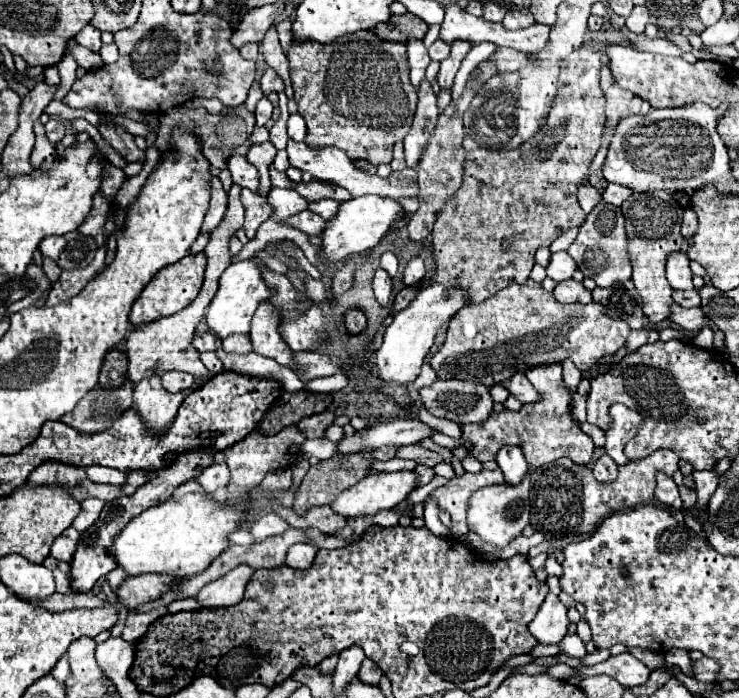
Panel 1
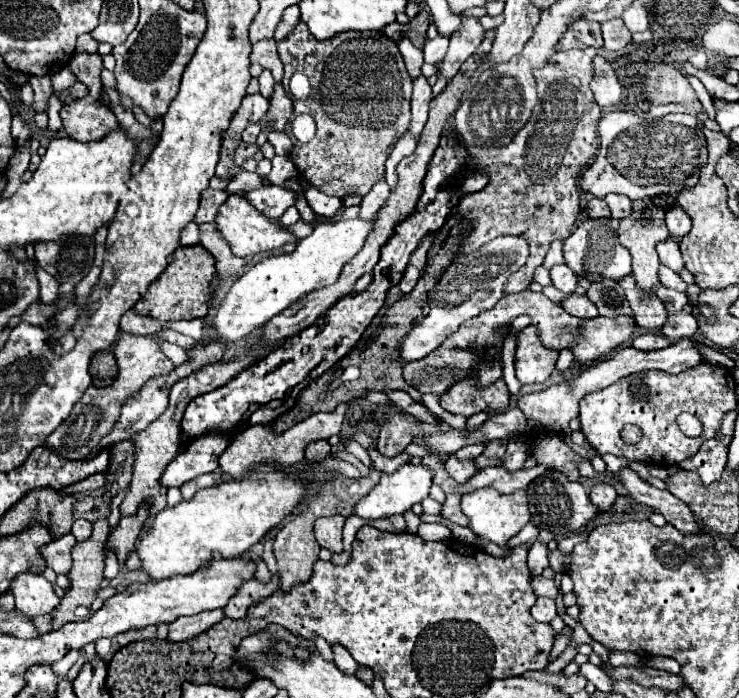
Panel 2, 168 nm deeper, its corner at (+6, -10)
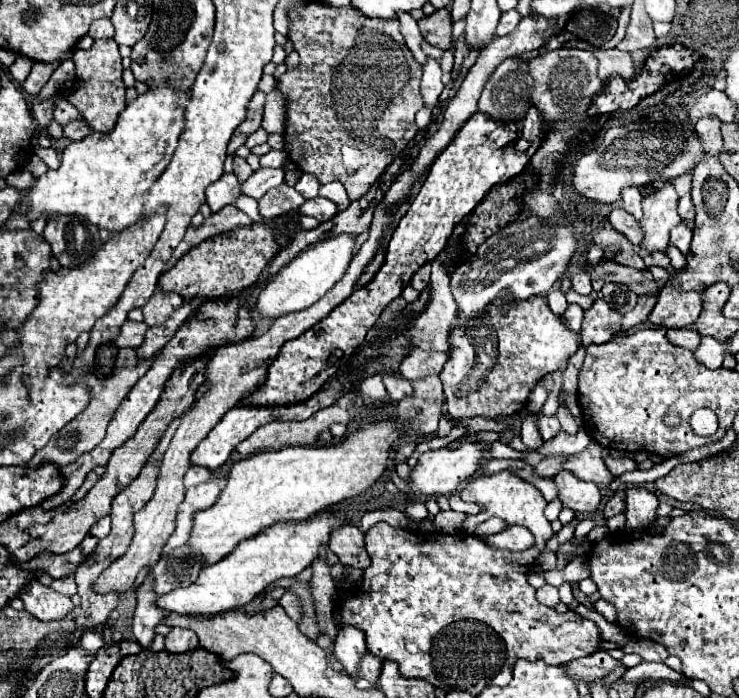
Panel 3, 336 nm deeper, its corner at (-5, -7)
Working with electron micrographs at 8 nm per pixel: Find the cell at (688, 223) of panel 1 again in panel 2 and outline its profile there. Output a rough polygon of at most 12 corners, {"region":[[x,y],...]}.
{"region":[[680,206],[666,212],[670,236],[680,240],[690,232],[690,216]]}

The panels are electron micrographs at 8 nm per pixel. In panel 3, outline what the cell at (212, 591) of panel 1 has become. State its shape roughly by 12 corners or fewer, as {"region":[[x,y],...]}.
{"region":[[171,627],[165,649],[187,653],[197,649],[197,635],[191,629]]}

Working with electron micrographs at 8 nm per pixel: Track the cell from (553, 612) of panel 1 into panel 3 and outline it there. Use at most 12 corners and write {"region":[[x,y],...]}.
{"region":[[557,587],[537,589],[537,601],[555,607],[559,603]]}

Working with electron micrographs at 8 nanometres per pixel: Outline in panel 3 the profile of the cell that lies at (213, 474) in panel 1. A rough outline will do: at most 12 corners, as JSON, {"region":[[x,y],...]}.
{"region":[[213,479],[187,489],[177,529],[163,553],[187,543],[193,515],[209,509],[221,489]]}

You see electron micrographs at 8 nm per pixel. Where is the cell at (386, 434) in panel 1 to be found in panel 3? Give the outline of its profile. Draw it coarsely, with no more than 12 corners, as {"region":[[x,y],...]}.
{"region":[[539,415],[539,431],[545,441],[561,431],[557,417]]}

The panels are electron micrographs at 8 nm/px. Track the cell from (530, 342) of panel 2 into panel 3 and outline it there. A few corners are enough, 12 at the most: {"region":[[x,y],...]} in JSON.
{"region":[[547,297],[449,333],[451,417],[511,417],[577,333]]}

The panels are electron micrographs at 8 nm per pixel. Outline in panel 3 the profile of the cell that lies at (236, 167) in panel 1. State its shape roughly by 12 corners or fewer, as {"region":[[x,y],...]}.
{"region":[[323,197],[305,201],[301,215],[327,221],[335,217],[333,201]]}

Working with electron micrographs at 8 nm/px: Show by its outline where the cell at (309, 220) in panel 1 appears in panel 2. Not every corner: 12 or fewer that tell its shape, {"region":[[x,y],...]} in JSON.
{"region":[[230,194],[216,226],[242,258],[298,242]]}

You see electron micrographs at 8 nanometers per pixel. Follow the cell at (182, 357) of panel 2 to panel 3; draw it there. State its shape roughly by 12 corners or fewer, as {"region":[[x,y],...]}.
{"region":[[127,321],[117,335],[117,347],[135,349],[143,343],[145,323]]}

